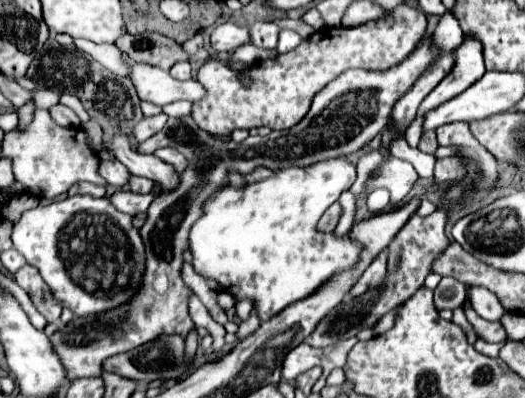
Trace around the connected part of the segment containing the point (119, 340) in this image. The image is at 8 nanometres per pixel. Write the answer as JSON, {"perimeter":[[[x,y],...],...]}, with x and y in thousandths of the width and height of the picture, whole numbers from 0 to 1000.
{"perimeter":[[[810,98],[806,113],[798,113],[798,123],[787,128],[768,158],[730,183],[684,173],[657,178],[600,239],[581,299],[554,319],[550,334],[516,329],[509,344],[470,344],[459,359],[425,359],[406,349],[394,329],[383,329],[371,314],[368,294],[326,294],[310,329],[265,359],[261,379],[269,387],[291,387],[303,374],[303,359],[322,359],[360,399],[360,420],[349,430],[349,460],[326,485],[299,490],[280,525],[280,550],[265,575],[276,611],[276,686],[272,711],[265,711],[265,731],[250,746],[250,761],[219,771],[219,781],[204,781],[204,791],[173,791],[166,802],[147,796],[143,807],[116,817],[93,847],[97,867],[105,872],[105,892],[112,892],[112,907],[128,932],[128,952],[139,957],[147,947],[189,947],[192,917],[204,897],[242,887],[307,842],[345,842],[352,852],[371,827],[371,812],[364,807],[356,781],[356,751],[364,731],[345,701],[349,631],[356,626],[356,580],[383,540],[383,520],[394,490],[436,460],[436,430],[455,430],[467,440],[493,415],[520,430],[550,415],[585,420],[604,405],[661,394],[684,379],[695,359],[703,359],[718,334],[730,329],[752,254],[787,219],[794,193],[836,138],[840,133],[821,118],[821,98]]]}

